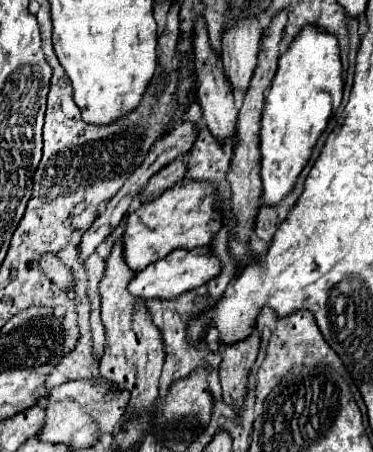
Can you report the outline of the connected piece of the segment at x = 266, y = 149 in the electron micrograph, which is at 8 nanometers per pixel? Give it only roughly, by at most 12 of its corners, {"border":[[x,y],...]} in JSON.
{"border":[[308,27],[262,113],[266,205],[292,193],[342,87],[338,41]]}

